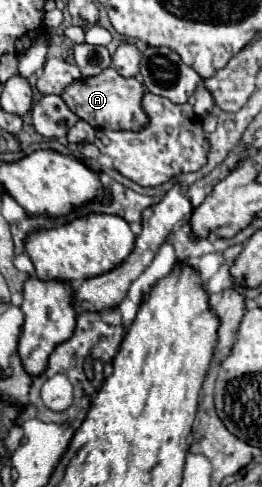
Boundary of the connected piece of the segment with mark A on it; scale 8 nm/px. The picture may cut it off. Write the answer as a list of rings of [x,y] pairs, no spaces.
[[[113,66],[105,68],[101,74],[87,80],[73,82],[65,92],[63,100],[81,120],[87,120],[93,128],[111,128],[111,130],[131,130],[137,132],[149,124],[149,116],[141,108],[145,86],[137,78],[123,78]]]

